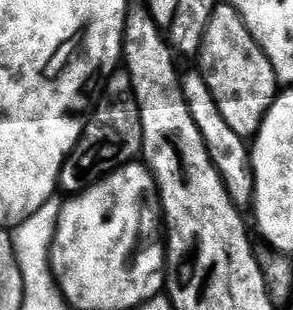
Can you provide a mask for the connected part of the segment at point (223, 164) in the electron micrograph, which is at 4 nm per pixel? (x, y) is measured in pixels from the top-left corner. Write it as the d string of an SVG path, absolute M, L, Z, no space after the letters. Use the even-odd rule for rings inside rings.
M199 71L185 72L182 77L186 103L190 107L190 115L194 115L194 123L198 123L198 131L202 131L202 139L210 151L210 159L224 181L226 191L237 209L244 211L255 202L256 184L252 174L252 158L245 138L234 135L226 119L222 119L222 111L218 111L218 103L214 103L214 95L210 95L210 87L206 87L204 75Z

